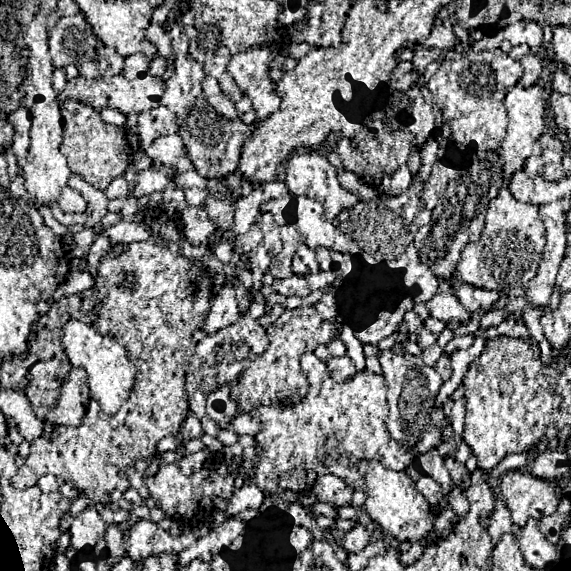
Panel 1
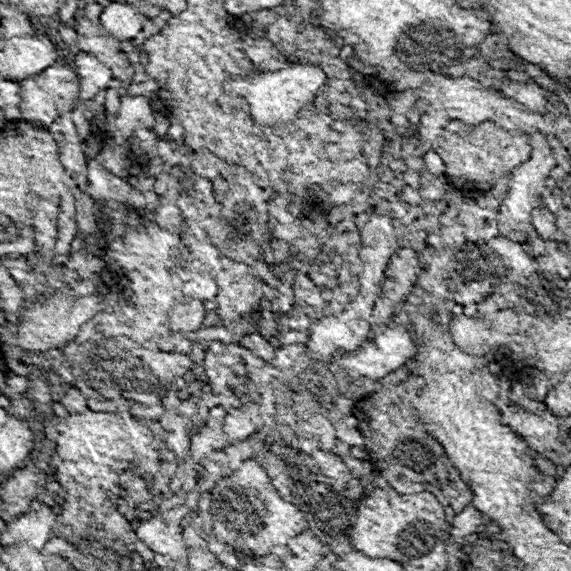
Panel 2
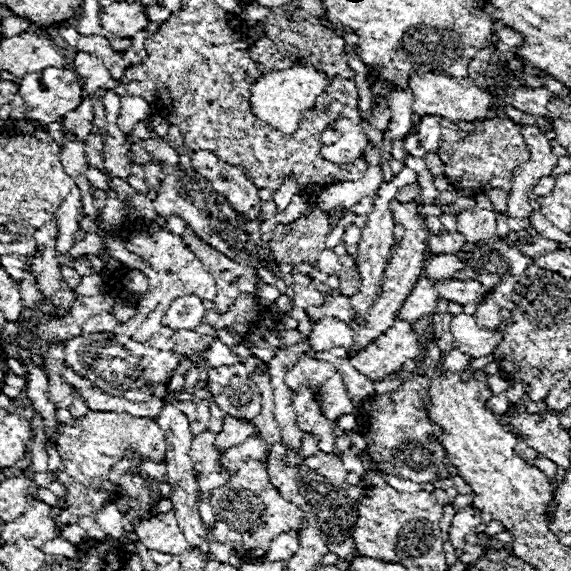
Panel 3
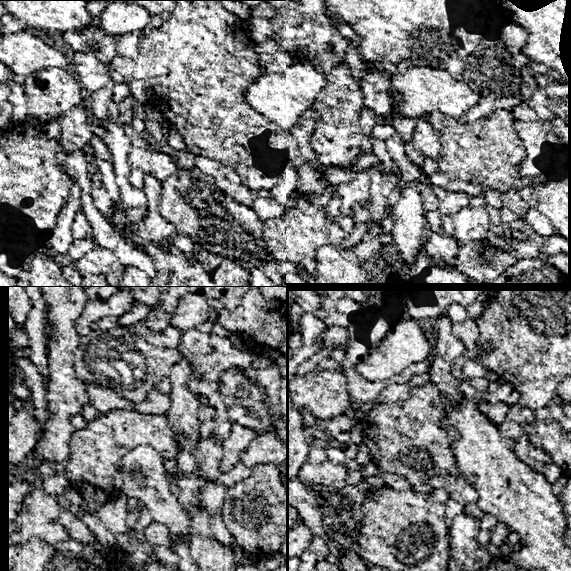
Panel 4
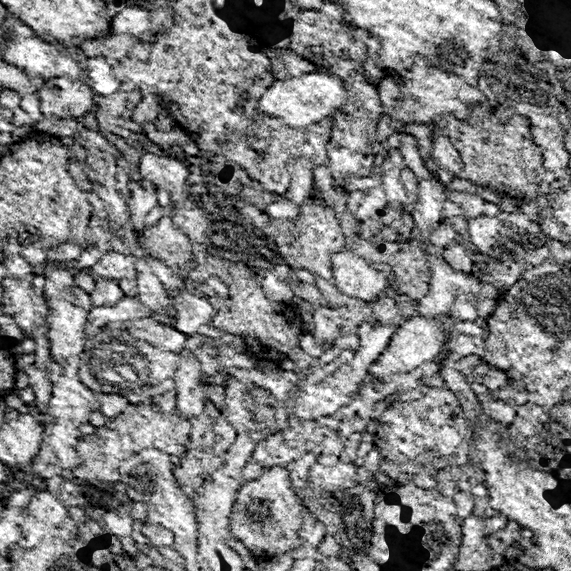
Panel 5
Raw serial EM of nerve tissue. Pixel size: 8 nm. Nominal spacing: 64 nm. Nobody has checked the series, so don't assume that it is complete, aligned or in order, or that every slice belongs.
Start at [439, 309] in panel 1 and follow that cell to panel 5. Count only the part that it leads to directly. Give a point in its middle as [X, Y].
[196, 465]

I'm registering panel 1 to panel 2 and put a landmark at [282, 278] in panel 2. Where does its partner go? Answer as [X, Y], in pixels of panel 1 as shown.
[275, 294]

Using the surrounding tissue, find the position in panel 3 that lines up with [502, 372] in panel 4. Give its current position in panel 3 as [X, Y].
[499, 367]

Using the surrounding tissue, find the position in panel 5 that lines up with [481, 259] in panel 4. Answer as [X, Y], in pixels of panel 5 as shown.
[498, 265]

